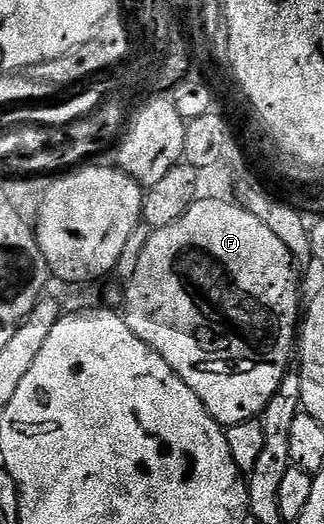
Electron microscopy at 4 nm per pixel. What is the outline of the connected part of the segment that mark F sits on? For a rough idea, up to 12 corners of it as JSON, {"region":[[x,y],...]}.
{"region":[[237,201],[153,231],[124,317],[224,428],[300,334],[293,256]]}

